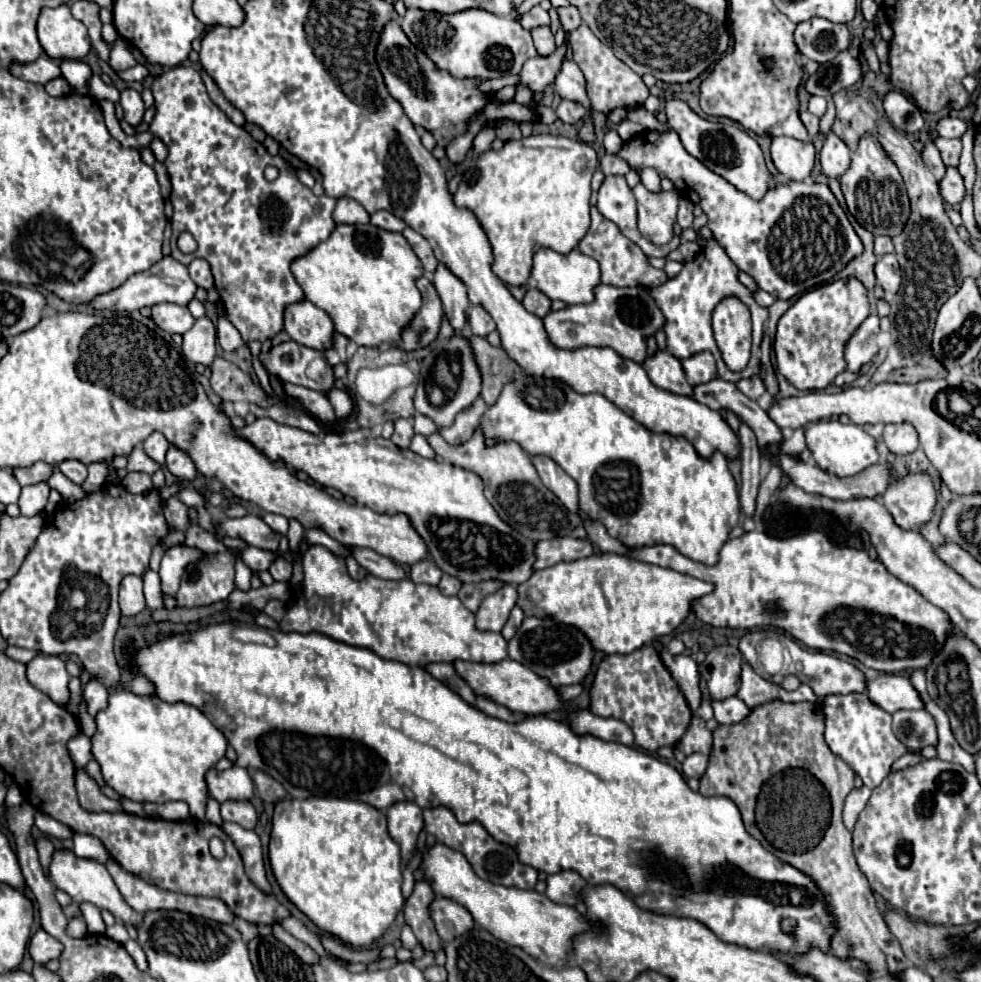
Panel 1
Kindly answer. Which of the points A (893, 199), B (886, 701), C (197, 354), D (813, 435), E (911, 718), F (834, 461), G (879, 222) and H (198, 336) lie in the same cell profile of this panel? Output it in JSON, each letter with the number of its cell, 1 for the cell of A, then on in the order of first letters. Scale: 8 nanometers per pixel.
{"A":1,"B":2,"C":3,"D":4,"E":5,"F":4,"G":1,"H":3}

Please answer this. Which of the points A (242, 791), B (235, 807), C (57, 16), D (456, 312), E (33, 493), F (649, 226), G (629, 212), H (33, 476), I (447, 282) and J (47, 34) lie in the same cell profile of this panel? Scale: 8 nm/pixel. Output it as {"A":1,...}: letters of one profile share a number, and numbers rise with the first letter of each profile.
{"A":1,"B":2,"C":3,"D":4,"E":5,"F":6,"G":7,"H":8,"I":4,"J":3}

